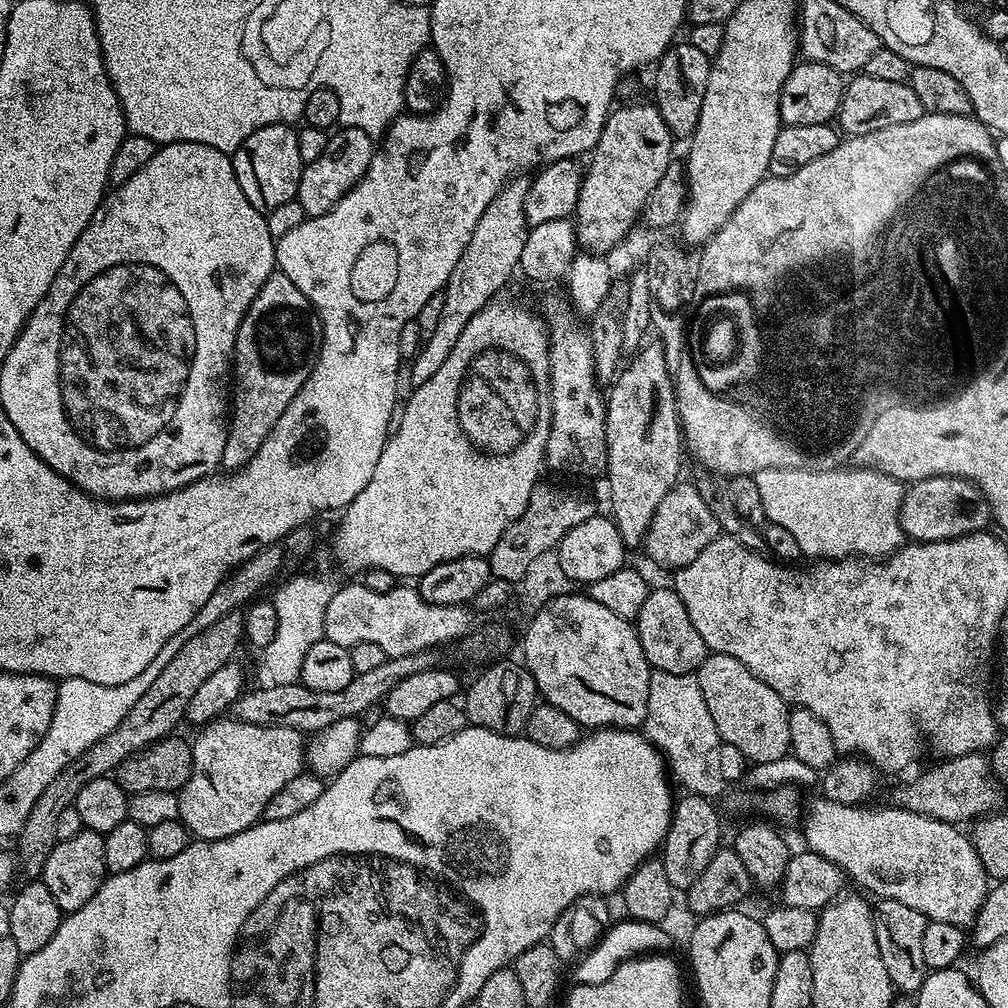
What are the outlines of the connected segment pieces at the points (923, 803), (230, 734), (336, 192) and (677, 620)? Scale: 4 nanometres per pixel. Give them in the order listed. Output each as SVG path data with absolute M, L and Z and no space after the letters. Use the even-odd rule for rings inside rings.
M971 752L965 756L945 759L940 763L944 764L922 773L917 780L898 785L892 792L891 803L897 808L908 808L919 816L957 826L963 825L963 820L972 822L985 814L995 813L1000 808L998 806L1004 800L1005 789L996 779L987 755Z
M221 718L199 729L200 737L191 741L192 770L186 786L180 789L179 821L196 840L221 840L260 823L266 806L290 778L306 768L306 736L290 726L254 726L235 718Z
M337 127L328 137L326 150L322 150L321 156L314 158L314 162L305 164L300 175L295 199L302 206L305 217L329 212L364 177L372 161L373 151L374 140L366 134L366 130Z
M653 587L646 602L642 602L642 610L638 610L634 627L638 642L642 642L642 654L646 654L651 669L672 675L690 675L696 673L710 655L706 642L702 642L702 634L698 634L694 622L690 622L690 614L686 614L686 606L682 606L682 598L678 598L675 587Z

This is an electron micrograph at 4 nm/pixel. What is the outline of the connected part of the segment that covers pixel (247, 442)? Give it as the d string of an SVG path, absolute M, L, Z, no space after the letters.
M273 271L272 276L266 278L266 282L262 284L262 290L258 290L254 302L250 302L238 326L234 353L234 391L230 396L230 419L226 446L222 446L220 459L225 469L244 468L246 462L250 462L250 458L258 454L262 442L266 442L266 434L274 430L274 422L282 418L286 406L294 402L294 394L298 394L306 378L310 378L320 353L320 341L323 339L320 319L316 309L306 298L306 294L302 294L302 290L298 290L298 286L294 286L294 282L290 282L290 278L286 278L284 272Z

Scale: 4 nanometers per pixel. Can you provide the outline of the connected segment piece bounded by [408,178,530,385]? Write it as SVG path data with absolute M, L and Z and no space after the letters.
M513 178L504 185L503 190L486 206L482 218L478 218L478 226L474 226L474 234L470 234L470 242L466 242L466 250L462 250L462 258L450 270L448 285L444 287L444 305L442 315L438 317L438 326L434 326L434 334L430 334L421 343L419 352L412 357L408 376L413 385L426 382L426 378L434 378L434 373L442 367L442 362L450 358L450 350L454 350L454 342L458 342L462 330L470 323L470 318L478 314L487 304L492 303L496 292L515 273L520 266L522 246L526 243L530 226L526 222L524 203L528 193L529 181L524 178Z

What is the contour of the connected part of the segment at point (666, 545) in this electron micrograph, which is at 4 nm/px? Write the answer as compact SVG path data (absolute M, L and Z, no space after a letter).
M677 482L673 488L662 498L658 504L658 510L654 512L654 518L648 527L648 533L644 535L642 552L645 552L660 568L675 570L685 568L710 542L714 542L722 534L717 518L713 511L706 506L705 499L696 489L695 483Z

